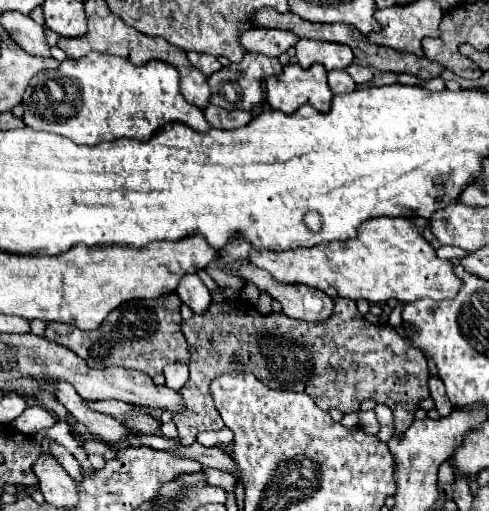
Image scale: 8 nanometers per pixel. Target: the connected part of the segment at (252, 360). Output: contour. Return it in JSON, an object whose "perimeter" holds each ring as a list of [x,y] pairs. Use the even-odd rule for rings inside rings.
{"perimeter":[[[336,299],[332,317],[326,319],[326,321],[322,321],[322,323],[306,323],[306,321],[290,319],[290,317],[286,317],[284,313],[260,315],[260,313],[256,313],[254,309],[248,309],[248,305],[242,305],[242,303],[236,303],[236,301],[224,303],[224,305],[210,305],[202,315],[194,315],[192,319],[182,321],[182,333],[184,333],[184,337],[186,337],[186,341],[188,341],[188,347],[190,347],[190,379],[188,379],[186,385],[180,389],[184,411],[176,413],[172,421],[174,421],[176,427],[178,427],[178,439],[180,439],[180,443],[186,445],[186,447],[192,445],[192,443],[196,441],[196,435],[198,435],[200,431],[220,431],[224,427],[222,418],[216,413],[216,409],[214,409],[214,405],[212,405],[212,397],[210,397],[210,393],[208,393],[208,385],[210,385],[210,381],[212,381],[214,377],[218,377],[218,375],[222,375],[222,373],[226,373],[226,371],[246,371],[246,373],[254,373],[262,383],[266,383],[268,387],[274,387],[274,389],[302,391],[302,393],[310,395],[310,397],[318,403],[318,407],[322,407],[324,411],[328,411],[328,409],[340,409],[342,413],[350,413],[350,411],[358,411],[358,407],[360,407],[360,403],[362,403],[364,399],[376,399],[376,403],[388,405],[388,407],[392,409],[392,413],[394,413],[394,433],[396,433],[396,435],[402,435],[402,431],[404,431],[406,427],[410,427],[410,423],[414,421],[414,411],[418,409],[418,407],[416,407],[418,401],[430,397],[430,393],[428,393],[428,377],[430,377],[430,375],[428,375],[428,367],[426,367],[426,357],[424,357],[424,353],[418,351],[418,347],[414,347],[412,343],[408,343],[404,337],[400,339],[400,335],[398,335],[394,329],[390,329],[390,325],[372,325],[372,323],[368,323],[368,321],[360,315],[360,311],[356,309],[356,303],[350,301],[350,299]]]}

